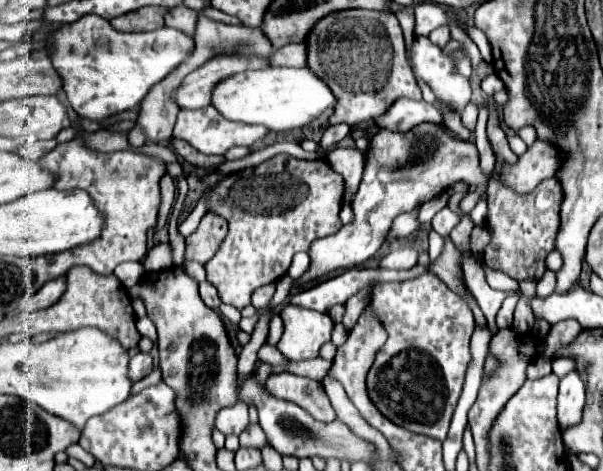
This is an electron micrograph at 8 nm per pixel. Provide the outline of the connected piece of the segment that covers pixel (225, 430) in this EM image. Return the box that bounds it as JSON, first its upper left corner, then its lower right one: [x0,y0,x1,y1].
[215,401,249,435]

